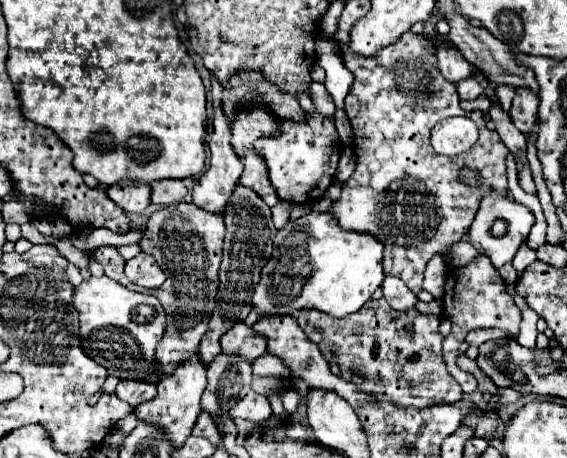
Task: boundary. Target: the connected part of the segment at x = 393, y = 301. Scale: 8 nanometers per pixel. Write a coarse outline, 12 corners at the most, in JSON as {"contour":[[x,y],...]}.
{"contour":[[386,277],[384,299],[396,311],[408,311],[418,297],[402,279]]}

